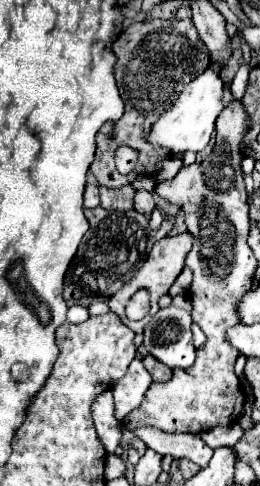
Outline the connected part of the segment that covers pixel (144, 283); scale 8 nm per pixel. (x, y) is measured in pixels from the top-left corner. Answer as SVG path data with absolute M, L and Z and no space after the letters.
M190 232L178 234L178 236L174 236L174 238L166 236L166 238L158 240L158 242L154 244L154 248L152 248L148 260L144 262L144 266L136 272L136 276L134 276L128 284L124 284L118 292L114 292L114 294L108 298L106 304L108 304L110 312L114 312L132 332L142 332L144 324L140 324L140 320L138 320L138 322L130 322L130 320L126 318L126 314L124 314L126 302L130 300L130 296L132 296L136 290L148 290L148 294L150 294L150 312L148 312L146 316L152 318L152 314L158 312L158 298L164 296L164 294L168 294L168 288L172 286L172 282L176 280L176 276L182 272L182 268L184 268L184 258L186 258L186 254L188 254L190 248L192 248L192 240L194 240L194 238L190 236Z

